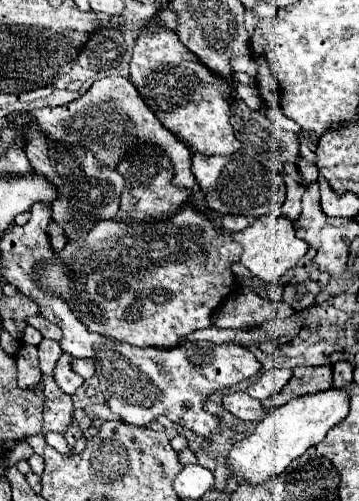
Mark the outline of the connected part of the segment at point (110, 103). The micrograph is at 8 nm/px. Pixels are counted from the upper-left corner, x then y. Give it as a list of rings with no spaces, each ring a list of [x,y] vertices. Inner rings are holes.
[[[108,76],[96,80],[84,96],[72,100],[70,104],[56,108],[40,108],[26,114],[32,114],[36,118],[36,126],[42,132],[48,132],[48,136],[54,136],[54,140],[66,140],[66,144],[90,144],[90,148],[94,148],[94,156],[98,156],[98,160],[102,160],[102,164],[106,164],[108,168],[116,168],[118,160],[122,160],[122,156],[126,156],[126,152],[132,152],[136,146],[142,146],[144,142],[154,142],[172,160],[176,172],[174,184],[178,184],[180,188],[190,188],[192,204],[198,210],[212,216],[218,228],[222,226],[220,218],[206,206],[202,190],[194,180],[194,174],[190,170],[192,160],[188,148],[160,124],[160,120],[150,112],[150,108],[144,104],[142,96],[138,94],[138,90],[132,86],[130,80],[122,76]]]

